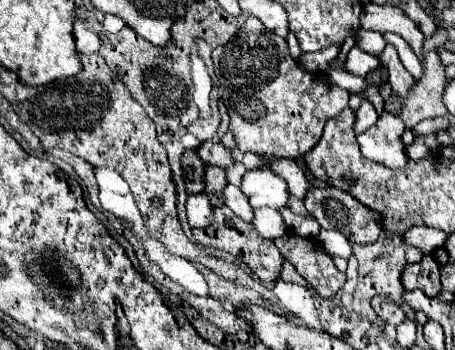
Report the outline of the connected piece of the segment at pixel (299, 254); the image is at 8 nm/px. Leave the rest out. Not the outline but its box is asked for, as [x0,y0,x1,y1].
[275,231,345,299]

